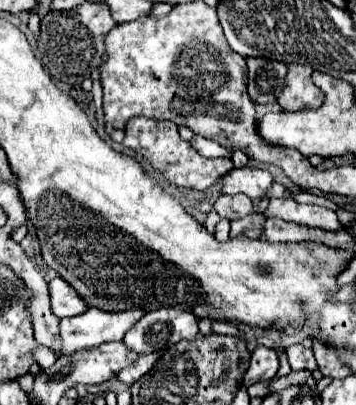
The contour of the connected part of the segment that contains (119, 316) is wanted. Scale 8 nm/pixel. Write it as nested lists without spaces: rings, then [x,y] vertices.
[[[91,307],[89,311],[61,319],[61,339],[63,351],[59,355],[71,355],[75,351],[97,347],[107,341],[123,341],[125,333],[145,315],[143,309],[129,311],[101,311]]]

